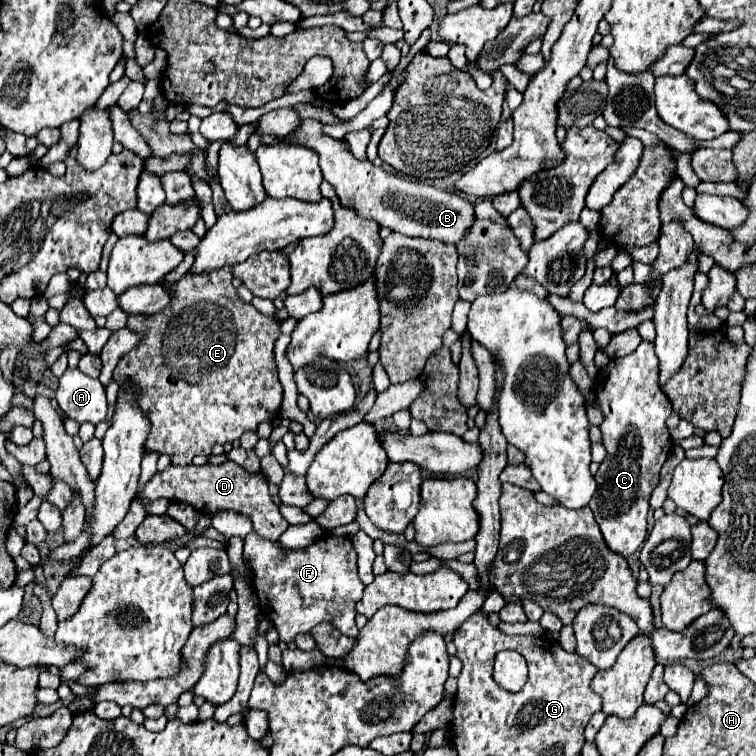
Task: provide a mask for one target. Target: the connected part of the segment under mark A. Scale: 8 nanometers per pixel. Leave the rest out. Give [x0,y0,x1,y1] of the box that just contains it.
[57,369,107,423]

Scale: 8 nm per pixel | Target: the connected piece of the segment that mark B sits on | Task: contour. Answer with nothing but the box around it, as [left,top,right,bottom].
[279,119,475,245]

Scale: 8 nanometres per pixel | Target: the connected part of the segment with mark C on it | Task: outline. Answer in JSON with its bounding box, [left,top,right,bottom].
[589,341,673,557]

